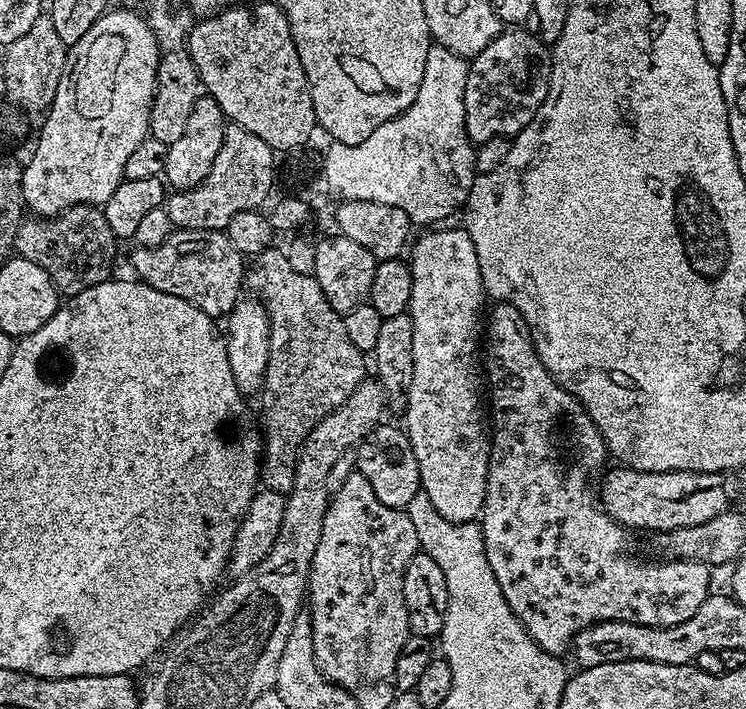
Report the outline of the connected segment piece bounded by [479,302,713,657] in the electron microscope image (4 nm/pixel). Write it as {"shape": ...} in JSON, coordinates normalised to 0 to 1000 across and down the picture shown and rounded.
{"shape":[[[670,426],[664,430],[665,436],[655,439],[651,446],[651,472],[646,480],[646,525],[651,532],[651,547],[660,551],[660,575],[657,570],[657,592],[665,597],[665,605],[661,602],[657,609],[657,619],[660,622],[660,645],[654,653],[654,695],[649,704],[649,719],[646,724],[646,732],[642,735],[643,746],[649,749],[649,769],[651,770],[651,787],[657,791],[657,801],[662,804],[662,815],[668,815],[668,827],[673,827],[673,843],[678,843],[678,849],[684,855],[684,860],[689,860],[689,866],[694,870],[702,886],[710,894],[710,900],[716,900],[716,906],[727,915],[732,917],[739,925],[755,927],[757,921],[763,918],[767,907],[767,898],[782,887],[788,886],[792,880],[800,880],[802,877],[812,877],[814,874],[838,874],[839,877],[855,877],[857,880],[865,880],[866,883],[903,883],[909,877],[920,877],[920,872],[930,872],[930,866],[936,866],[936,855],[941,855],[941,849],[946,849],[946,843],[952,839],[952,831],[949,829],[954,824],[956,810],[952,805],[948,795],[938,795],[936,791],[922,790],[898,790],[894,793],[883,793],[885,795],[862,795],[853,784],[846,784],[842,780],[842,756],[843,752],[839,749],[836,740],[830,739],[826,733],[819,733],[815,724],[810,721],[808,715],[804,715],[800,709],[794,711],[794,700],[796,705],[796,688],[788,684],[788,676],[794,671],[794,664],[798,660],[804,660],[810,654],[810,647],[816,647],[818,639],[814,632],[810,630],[810,619],[807,612],[802,606],[802,601],[796,601],[796,595],[791,590],[788,580],[773,567],[769,559],[765,559],[759,549],[751,546],[751,540],[740,532],[732,522],[732,516],[727,516],[727,511],[718,504],[718,494],[713,489],[713,474],[708,468],[705,454],[700,449],[700,443],[694,443],[694,437],[686,429],[680,426]]]}

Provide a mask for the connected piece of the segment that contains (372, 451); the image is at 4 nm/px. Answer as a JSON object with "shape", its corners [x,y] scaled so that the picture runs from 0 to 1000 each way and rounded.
{"shape":[[[511,595],[483,622],[477,632],[477,664],[485,667],[491,680],[501,690],[501,697],[512,714],[524,717],[546,718],[547,709],[554,705],[566,690],[563,685],[563,670],[560,669],[560,646],[555,646],[555,629],[550,629],[550,618],[540,602]]]}

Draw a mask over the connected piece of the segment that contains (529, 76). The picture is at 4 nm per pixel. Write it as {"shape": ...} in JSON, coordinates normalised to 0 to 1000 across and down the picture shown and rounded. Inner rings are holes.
{"shape":[[[686,37],[672,44],[635,80],[625,110],[625,183],[634,205],[657,200],[657,195],[692,192],[721,161],[721,150],[735,131],[740,103],[740,75],[723,49]]]}

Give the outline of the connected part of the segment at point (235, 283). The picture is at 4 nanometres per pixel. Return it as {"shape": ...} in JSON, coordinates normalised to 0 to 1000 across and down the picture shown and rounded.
{"shape":[[[244,322],[231,324],[221,336],[220,344],[209,344],[205,350],[188,350],[177,361],[177,378],[192,399],[206,403],[206,409],[217,409],[223,415],[233,415],[233,420],[244,420],[265,437],[271,437],[286,449],[304,447],[318,426],[324,420],[322,401],[330,395],[330,362],[314,353],[314,341],[308,341],[304,326],[255,324]]]}

